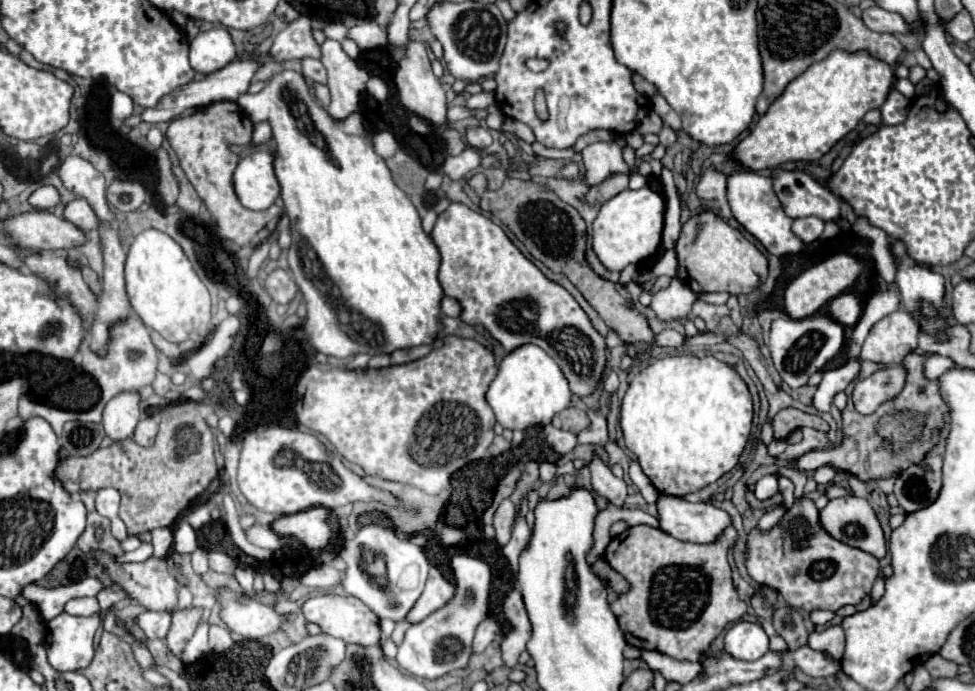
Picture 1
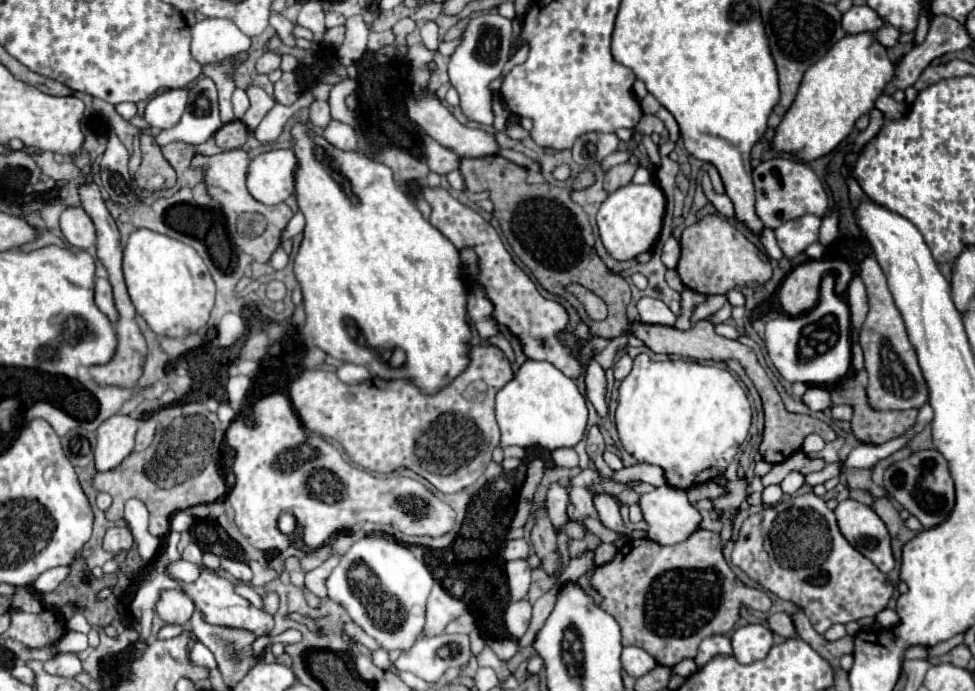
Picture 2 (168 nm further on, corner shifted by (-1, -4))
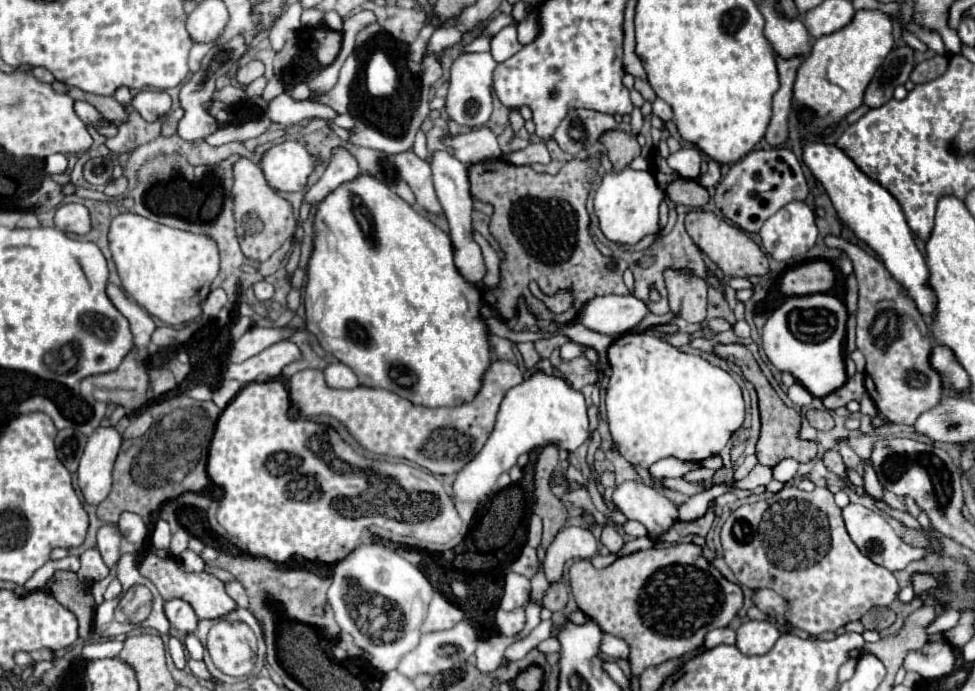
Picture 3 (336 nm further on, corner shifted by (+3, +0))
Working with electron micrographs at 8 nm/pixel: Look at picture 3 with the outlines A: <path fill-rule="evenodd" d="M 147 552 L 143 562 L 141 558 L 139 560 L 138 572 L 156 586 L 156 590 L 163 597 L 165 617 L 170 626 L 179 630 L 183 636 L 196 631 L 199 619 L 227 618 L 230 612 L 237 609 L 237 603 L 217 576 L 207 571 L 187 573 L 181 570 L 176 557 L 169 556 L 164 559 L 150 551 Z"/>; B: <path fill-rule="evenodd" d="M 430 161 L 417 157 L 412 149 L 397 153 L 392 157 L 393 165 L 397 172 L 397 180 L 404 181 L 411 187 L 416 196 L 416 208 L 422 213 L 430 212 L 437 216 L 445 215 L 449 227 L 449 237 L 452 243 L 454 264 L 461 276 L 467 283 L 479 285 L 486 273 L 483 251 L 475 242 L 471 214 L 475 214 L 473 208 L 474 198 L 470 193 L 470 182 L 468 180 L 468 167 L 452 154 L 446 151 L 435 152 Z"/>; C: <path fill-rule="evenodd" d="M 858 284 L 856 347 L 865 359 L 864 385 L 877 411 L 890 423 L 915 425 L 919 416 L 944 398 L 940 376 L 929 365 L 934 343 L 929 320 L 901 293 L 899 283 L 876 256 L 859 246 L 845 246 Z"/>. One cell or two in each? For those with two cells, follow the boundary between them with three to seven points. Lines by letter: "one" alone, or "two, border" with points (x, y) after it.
A: two, border (164, 601), (171, 597), (180, 597), (191, 606), (199, 618)
B: two, border (430, 161), (434, 191), (444, 213)
C: one

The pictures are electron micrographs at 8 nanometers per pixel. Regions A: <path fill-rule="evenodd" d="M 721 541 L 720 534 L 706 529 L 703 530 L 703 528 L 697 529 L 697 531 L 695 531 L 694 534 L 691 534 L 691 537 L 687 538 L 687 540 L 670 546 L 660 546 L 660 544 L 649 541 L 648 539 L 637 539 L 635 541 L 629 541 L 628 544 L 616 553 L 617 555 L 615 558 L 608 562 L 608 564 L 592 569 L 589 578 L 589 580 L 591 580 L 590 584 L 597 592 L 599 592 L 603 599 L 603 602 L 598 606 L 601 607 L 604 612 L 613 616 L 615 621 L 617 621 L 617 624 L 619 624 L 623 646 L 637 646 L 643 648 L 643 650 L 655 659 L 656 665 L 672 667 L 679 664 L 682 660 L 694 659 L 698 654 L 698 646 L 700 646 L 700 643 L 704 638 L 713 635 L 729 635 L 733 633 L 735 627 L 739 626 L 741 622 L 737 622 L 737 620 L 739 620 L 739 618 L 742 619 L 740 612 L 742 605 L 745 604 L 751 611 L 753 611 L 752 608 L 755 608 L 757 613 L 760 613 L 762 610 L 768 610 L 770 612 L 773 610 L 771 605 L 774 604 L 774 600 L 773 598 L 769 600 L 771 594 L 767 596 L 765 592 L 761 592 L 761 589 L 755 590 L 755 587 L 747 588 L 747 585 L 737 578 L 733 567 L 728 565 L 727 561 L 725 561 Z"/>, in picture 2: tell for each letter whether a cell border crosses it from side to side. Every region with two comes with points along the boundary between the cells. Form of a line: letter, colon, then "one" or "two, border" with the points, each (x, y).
A: one

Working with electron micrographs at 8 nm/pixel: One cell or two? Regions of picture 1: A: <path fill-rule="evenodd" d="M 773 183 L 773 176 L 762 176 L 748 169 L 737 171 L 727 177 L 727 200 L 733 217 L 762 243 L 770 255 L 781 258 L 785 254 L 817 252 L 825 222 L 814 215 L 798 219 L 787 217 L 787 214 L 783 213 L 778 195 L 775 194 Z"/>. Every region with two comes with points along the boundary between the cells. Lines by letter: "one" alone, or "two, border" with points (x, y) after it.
A: two, border (795, 219), (790, 228), (799, 237), (807, 242), (818, 241)

